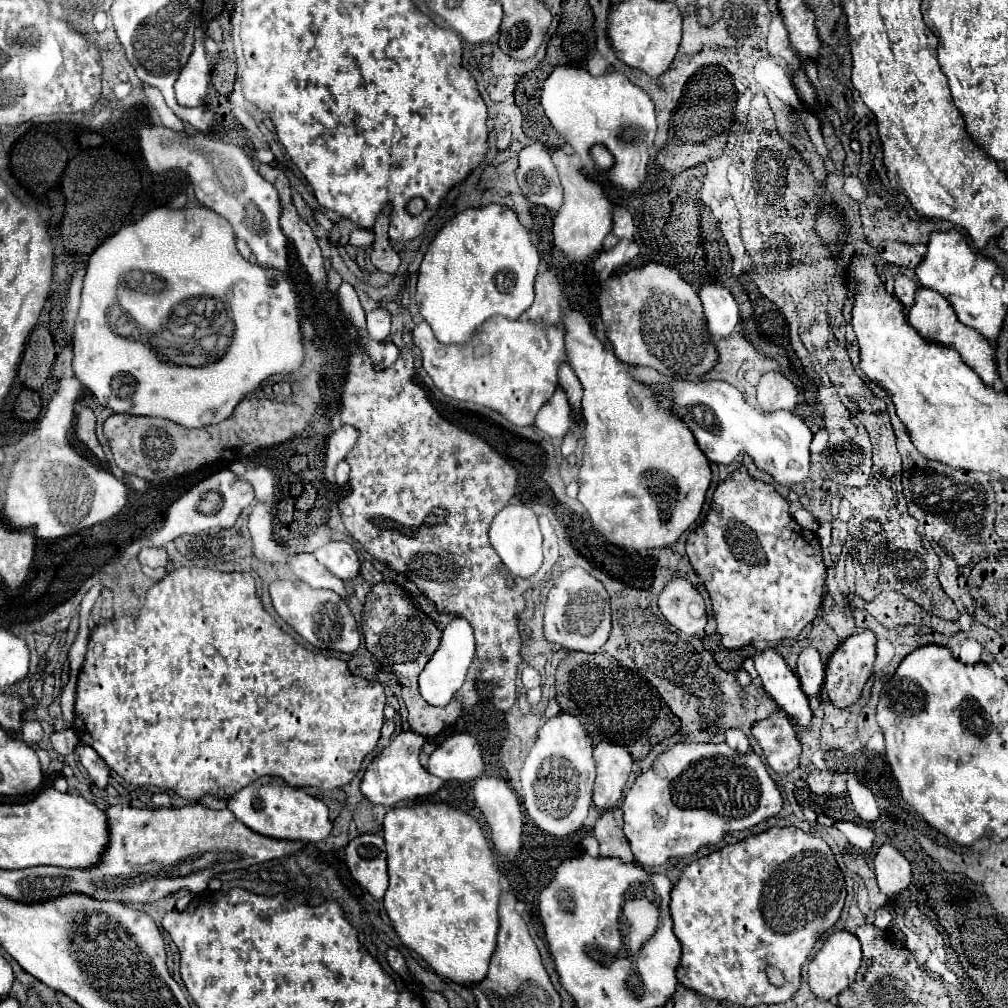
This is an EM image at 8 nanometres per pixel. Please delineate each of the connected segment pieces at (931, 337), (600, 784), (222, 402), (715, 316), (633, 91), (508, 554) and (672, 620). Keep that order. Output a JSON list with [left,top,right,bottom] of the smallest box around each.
[[907,288,999,386],[593,742,633,810],[73,208,303,428],[699,284,739,338],[541,66,657,190],[489,504,543,578],[659,578,707,636]]

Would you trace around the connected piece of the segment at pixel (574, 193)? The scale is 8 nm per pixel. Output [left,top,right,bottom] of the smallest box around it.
[553,150,613,260]

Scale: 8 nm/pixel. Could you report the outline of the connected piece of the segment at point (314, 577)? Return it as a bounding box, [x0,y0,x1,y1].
[289,554,349,596]

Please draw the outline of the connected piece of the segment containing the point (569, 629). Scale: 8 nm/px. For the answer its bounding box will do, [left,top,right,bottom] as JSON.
[543,568,611,652]

